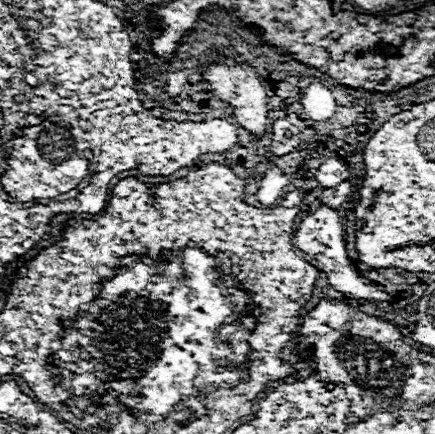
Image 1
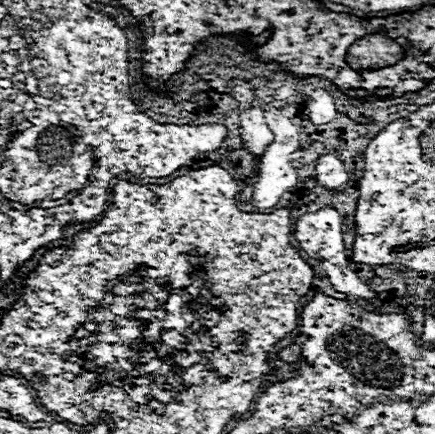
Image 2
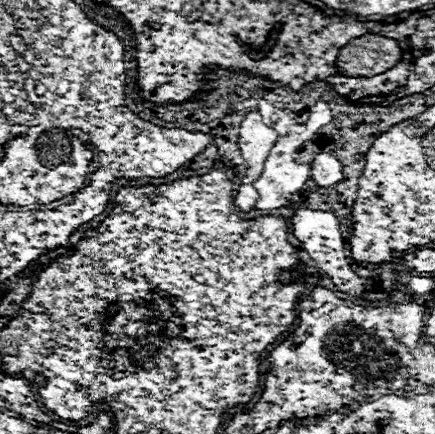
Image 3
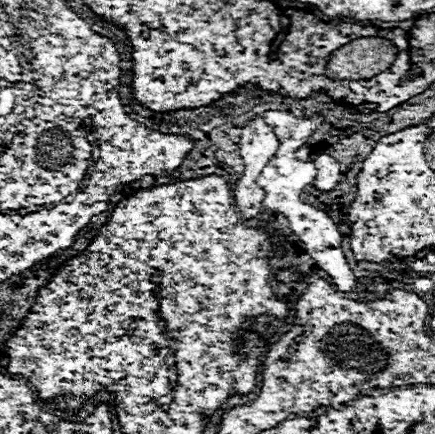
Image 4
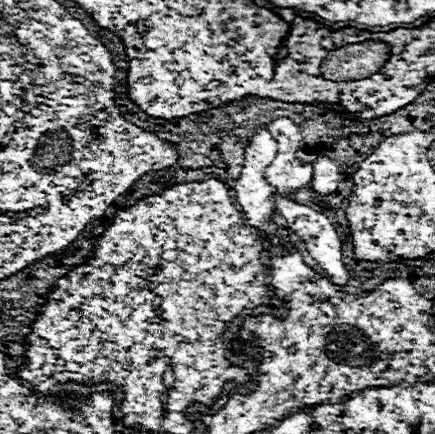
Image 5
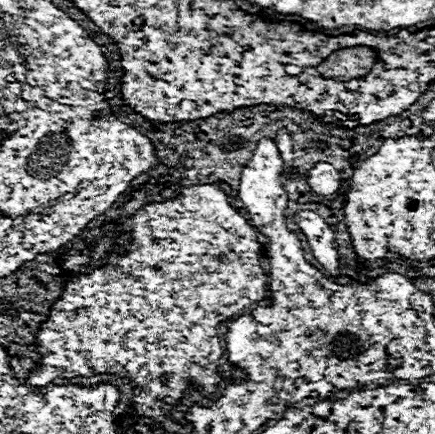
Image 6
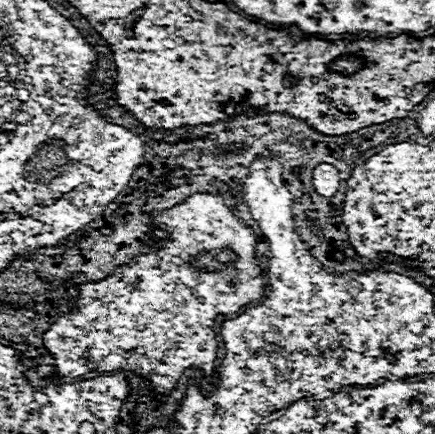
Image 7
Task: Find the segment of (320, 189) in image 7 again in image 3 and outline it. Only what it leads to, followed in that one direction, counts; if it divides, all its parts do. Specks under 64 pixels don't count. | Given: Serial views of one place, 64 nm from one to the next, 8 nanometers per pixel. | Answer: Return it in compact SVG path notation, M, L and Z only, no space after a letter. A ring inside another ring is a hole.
M318 154L312 162L312 180L322 188L336 186L344 180L342 162L330 154Z

